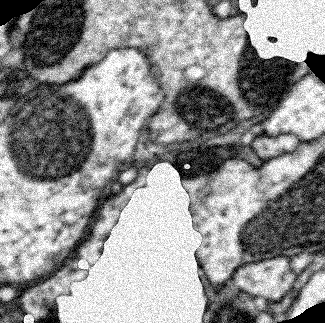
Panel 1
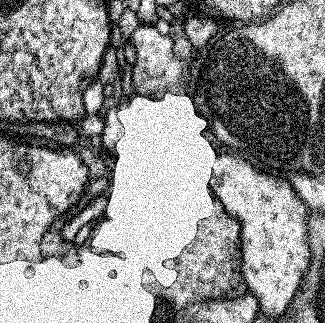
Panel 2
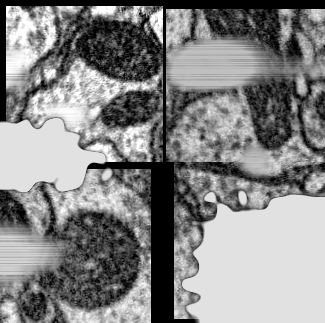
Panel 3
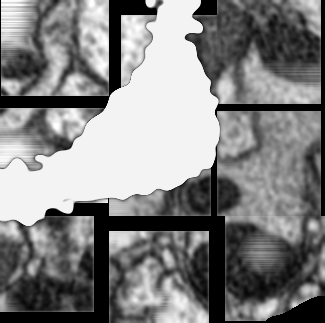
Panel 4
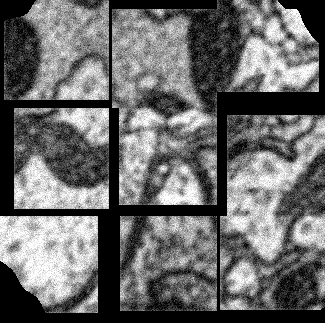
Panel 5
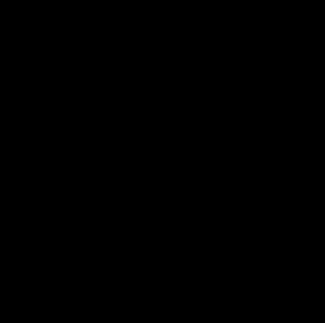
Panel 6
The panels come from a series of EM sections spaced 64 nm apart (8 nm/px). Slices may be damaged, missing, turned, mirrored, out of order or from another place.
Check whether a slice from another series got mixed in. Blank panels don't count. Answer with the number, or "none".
2

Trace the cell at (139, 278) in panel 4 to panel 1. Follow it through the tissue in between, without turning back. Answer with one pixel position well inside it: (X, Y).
(264, 147)

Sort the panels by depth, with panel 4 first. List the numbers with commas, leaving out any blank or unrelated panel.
4, 3, 5, 1

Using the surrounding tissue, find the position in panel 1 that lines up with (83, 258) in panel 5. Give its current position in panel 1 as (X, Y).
(48, 253)

